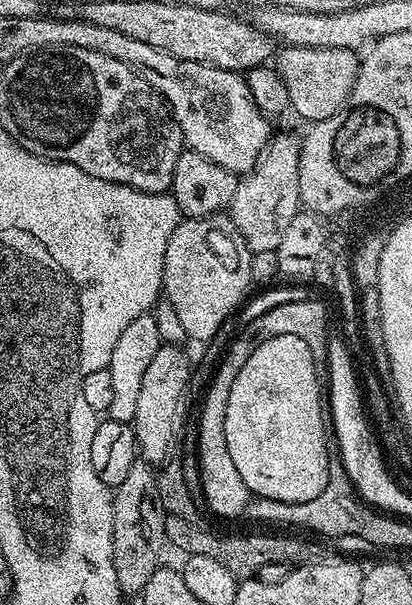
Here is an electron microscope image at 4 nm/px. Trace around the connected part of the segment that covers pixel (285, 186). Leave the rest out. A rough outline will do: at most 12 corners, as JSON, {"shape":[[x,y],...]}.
{"shape":[[273,135],[238,179],[230,215],[275,252],[301,211],[299,135]]}

